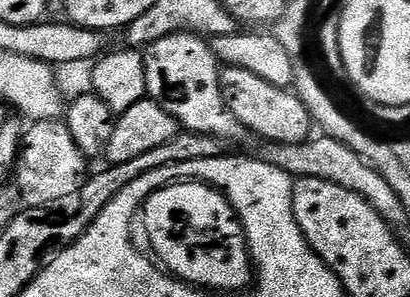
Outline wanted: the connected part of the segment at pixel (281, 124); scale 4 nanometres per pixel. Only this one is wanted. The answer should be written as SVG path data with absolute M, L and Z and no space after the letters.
M227 66L219 75L221 92L228 108L243 127L264 142L297 144L312 137L313 121L306 105L290 89L269 84L253 72L240 66Z

